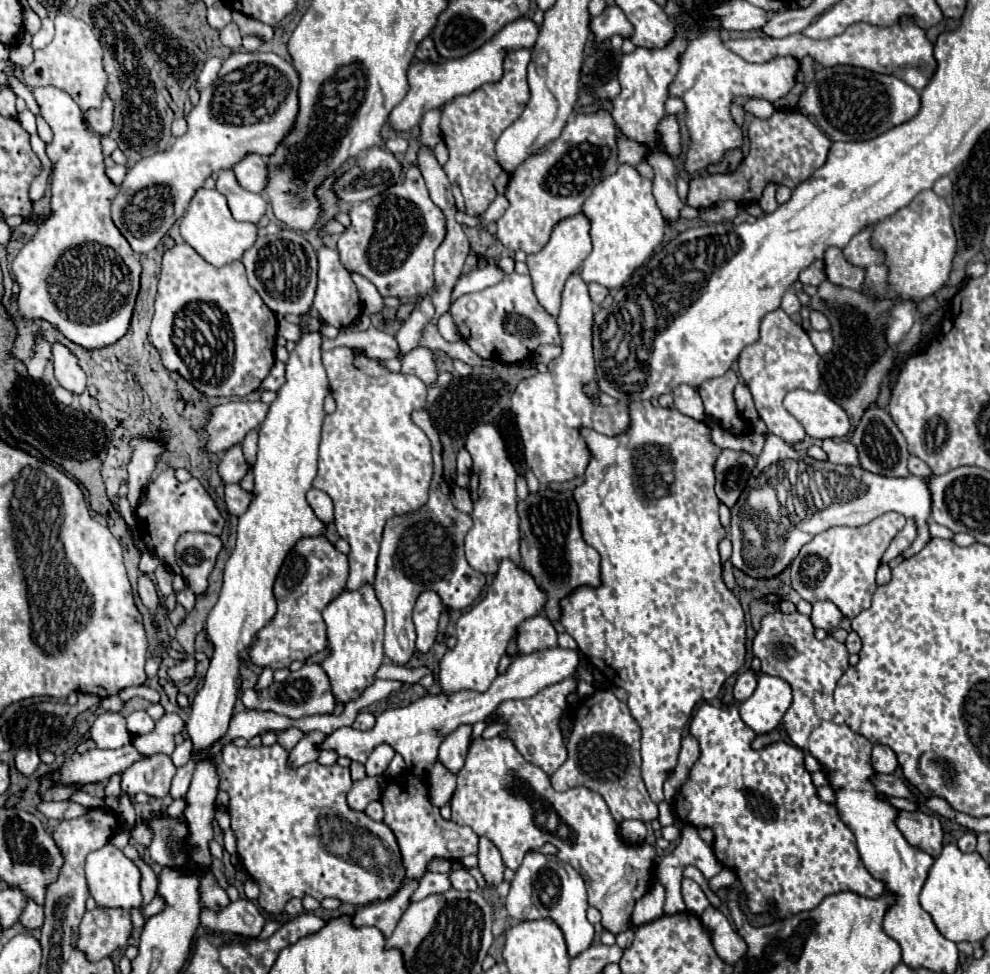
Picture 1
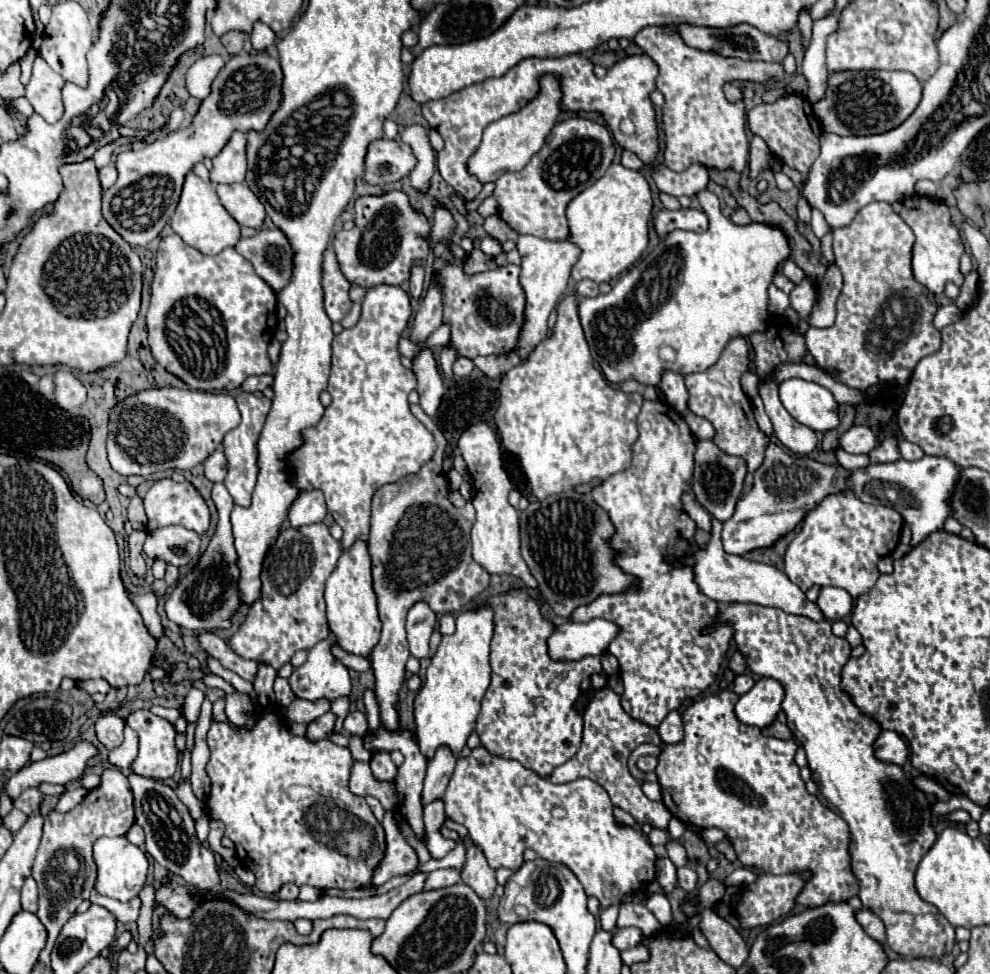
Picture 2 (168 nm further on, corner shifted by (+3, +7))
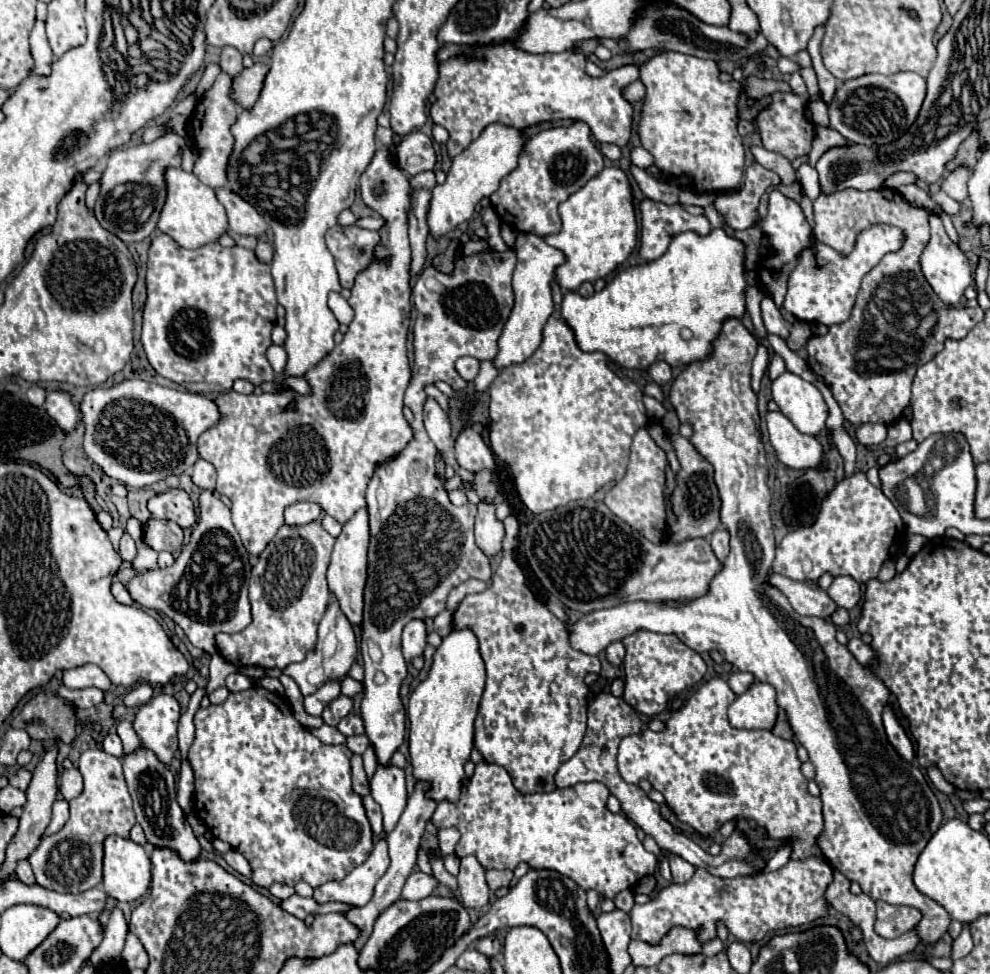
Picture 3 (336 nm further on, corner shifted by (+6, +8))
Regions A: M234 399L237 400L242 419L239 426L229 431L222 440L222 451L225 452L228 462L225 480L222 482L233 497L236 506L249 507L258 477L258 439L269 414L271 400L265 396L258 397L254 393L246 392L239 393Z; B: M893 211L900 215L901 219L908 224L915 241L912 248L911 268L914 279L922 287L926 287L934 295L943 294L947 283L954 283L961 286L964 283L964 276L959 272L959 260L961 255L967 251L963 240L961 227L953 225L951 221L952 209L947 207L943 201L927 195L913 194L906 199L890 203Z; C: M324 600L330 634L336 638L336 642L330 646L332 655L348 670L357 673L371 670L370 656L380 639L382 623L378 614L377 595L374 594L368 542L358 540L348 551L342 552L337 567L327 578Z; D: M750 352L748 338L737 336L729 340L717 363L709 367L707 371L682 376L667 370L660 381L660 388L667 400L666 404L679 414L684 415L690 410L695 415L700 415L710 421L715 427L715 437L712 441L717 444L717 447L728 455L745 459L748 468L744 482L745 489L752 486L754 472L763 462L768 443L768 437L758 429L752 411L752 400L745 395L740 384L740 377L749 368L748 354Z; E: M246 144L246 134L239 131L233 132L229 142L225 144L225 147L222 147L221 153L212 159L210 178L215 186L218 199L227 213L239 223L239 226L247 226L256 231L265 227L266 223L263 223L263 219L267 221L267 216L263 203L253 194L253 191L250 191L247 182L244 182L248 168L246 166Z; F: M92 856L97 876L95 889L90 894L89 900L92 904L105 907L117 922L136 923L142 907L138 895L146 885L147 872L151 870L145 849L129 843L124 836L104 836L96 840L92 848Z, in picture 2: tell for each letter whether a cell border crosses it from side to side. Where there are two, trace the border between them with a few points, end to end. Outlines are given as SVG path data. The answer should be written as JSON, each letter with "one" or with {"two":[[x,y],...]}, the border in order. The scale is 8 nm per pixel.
{"A":"one","B":"one","C":{"two":[[334,642],[348,652],[369,657]]},"D":{"two":[[684,376],[684,384],[688,391],[688,409]]},"E":{"two":[[243,182],[219,182],[214,184]]},"F":{"two":[[93,890],[104,896],[111,896],[121,901],[137,897]]}}

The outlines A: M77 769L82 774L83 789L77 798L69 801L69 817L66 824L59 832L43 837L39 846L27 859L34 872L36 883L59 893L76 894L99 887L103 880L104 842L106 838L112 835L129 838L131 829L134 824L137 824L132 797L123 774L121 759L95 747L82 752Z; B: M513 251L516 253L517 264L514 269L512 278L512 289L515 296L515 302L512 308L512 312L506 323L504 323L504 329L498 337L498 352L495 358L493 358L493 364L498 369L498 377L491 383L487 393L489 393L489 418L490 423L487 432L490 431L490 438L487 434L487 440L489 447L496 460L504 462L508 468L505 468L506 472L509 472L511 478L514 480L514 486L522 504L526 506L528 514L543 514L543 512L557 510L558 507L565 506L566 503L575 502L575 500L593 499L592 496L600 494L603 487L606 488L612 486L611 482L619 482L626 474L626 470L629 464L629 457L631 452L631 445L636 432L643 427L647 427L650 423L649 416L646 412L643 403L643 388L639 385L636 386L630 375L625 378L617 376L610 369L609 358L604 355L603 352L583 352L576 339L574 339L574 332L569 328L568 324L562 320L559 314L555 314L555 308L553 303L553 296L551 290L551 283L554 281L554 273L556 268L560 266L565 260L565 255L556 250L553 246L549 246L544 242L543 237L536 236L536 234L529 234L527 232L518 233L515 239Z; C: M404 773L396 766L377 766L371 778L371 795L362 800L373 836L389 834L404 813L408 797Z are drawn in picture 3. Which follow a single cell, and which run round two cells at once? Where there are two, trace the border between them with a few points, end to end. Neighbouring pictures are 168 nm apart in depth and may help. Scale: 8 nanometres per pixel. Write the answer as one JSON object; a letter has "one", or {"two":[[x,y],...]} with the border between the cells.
{"A":"one","B":{"two":[[554,314],[545,321],[541,341],[535,350],[524,361],[507,365],[499,371]]},"C":{"two":[[371,794],[371,797],[380,808],[382,829],[385,833]]}}

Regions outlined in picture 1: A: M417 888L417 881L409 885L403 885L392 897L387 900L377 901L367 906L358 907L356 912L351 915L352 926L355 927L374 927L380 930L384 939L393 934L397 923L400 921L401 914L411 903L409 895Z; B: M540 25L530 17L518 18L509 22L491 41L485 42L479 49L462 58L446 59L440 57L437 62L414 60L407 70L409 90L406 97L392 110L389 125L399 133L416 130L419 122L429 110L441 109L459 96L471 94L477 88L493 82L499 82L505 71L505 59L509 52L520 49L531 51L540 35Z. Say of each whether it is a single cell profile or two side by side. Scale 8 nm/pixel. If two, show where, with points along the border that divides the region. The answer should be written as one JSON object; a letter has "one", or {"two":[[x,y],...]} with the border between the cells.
{"A":"one","B":"one"}

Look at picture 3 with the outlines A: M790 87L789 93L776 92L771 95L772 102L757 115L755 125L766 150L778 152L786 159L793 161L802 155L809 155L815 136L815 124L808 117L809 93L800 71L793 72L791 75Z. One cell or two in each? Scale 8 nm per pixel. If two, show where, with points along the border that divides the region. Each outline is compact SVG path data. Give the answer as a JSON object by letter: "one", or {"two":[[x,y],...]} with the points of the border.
{"A":"one"}

